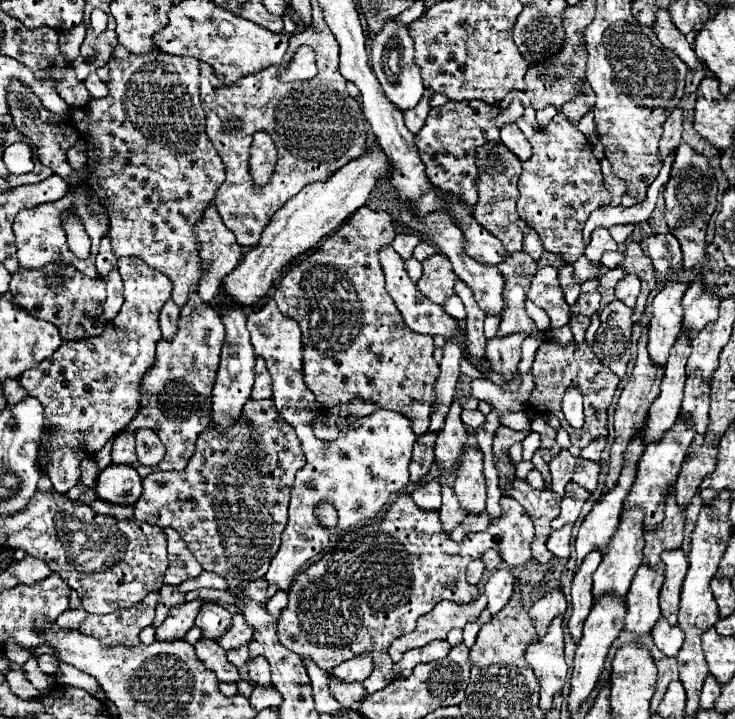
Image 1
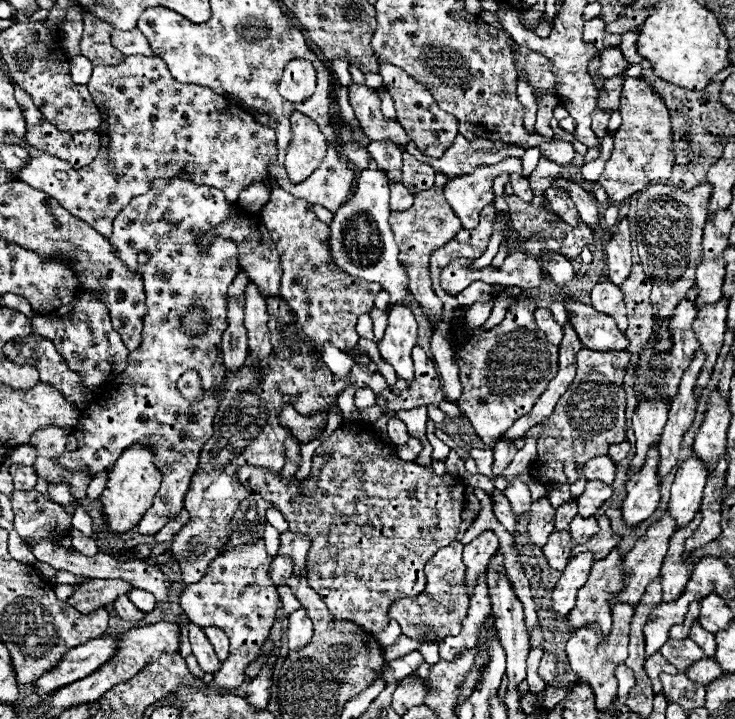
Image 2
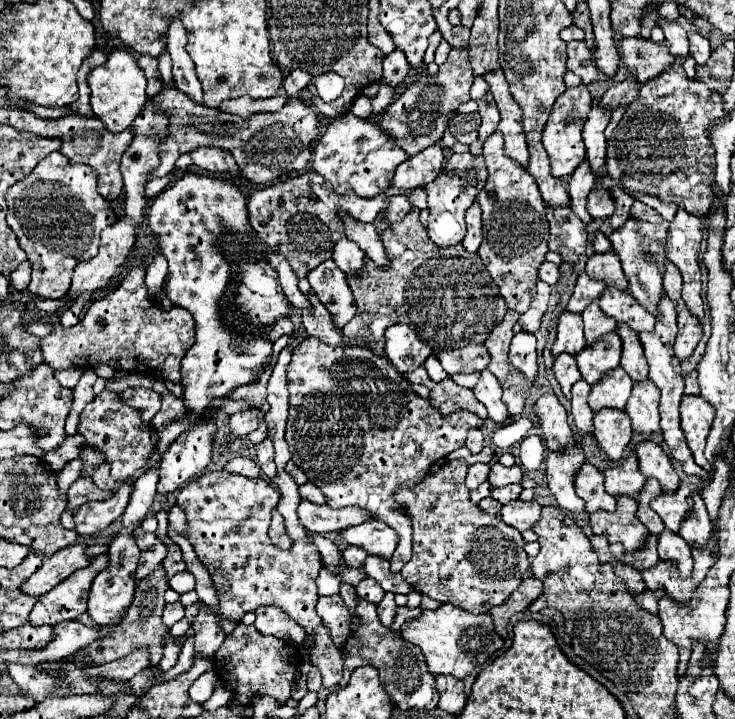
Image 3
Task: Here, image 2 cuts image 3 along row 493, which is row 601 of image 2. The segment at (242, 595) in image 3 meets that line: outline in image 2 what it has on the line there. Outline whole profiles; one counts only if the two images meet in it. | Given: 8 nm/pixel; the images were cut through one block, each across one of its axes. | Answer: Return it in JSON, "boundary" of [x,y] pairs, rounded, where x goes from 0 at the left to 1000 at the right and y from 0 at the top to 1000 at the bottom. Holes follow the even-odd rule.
{"boundary":[[[356,748],[343,757],[321,759],[297,771],[286,784],[280,801],[267,812],[256,812],[245,829],[245,843],[261,868],[269,868],[275,873],[297,871],[313,887],[313,912],[302,921],[288,949],[297,960],[316,962],[332,949],[335,926],[348,918],[365,885],[365,873],[373,868],[381,834],[376,815],[370,815],[365,804],[367,779],[370,776],[362,771]]]}

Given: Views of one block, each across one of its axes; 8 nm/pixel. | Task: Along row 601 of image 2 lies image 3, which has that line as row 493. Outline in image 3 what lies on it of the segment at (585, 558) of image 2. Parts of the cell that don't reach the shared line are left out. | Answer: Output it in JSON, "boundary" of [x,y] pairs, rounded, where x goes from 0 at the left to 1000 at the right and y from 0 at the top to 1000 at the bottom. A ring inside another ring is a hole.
{"boundary":[[[773,620],[770,629],[748,629],[743,637],[743,670],[762,701],[765,709],[792,715],[795,709],[795,695],[784,690],[784,676],[781,665],[784,656],[789,654],[789,645],[795,645],[795,629],[789,620]]]}

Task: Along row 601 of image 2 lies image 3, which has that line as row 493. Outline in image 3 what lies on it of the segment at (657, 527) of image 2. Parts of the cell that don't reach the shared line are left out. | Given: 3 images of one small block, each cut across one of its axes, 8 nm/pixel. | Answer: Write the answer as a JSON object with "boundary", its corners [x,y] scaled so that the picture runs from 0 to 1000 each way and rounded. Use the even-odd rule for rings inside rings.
{"boundary":[[[857,631],[844,648],[827,651],[822,662],[824,662],[824,684],[833,690],[857,690],[868,695],[879,673],[879,665],[868,651],[865,631]]]}

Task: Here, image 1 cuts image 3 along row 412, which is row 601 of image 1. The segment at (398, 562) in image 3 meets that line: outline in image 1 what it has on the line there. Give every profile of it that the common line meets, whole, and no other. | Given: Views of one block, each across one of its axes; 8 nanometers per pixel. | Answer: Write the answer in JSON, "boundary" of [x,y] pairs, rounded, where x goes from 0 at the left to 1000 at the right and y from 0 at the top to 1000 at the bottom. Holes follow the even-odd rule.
{"boundary":[[[541,690],[533,701],[528,701],[528,707],[525,707],[525,712],[522,712],[522,720],[520,720],[514,729],[479,732],[479,734],[468,737],[463,745],[457,745],[454,751],[449,751],[449,759],[441,765],[441,773],[438,773],[433,782],[422,784],[416,793],[408,793],[408,796],[400,801],[397,815],[395,815],[395,821],[392,821],[392,823],[395,823],[395,837],[392,837],[392,843],[386,846],[386,851],[384,851],[381,862],[378,862],[378,885],[381,885],[381,893],[384,893],[389,901],[395,901],[397,907],[408,910],[408,912],[424,912],[424,915],[430,915],[430,924],[435,924],[435,929],[452,932],[454,926],[460,926],[460,924],[465,924],[465,921],[471,921],[471,918],[479,918],[479,915],[484,915],[484,912],[490,912],[490,910],[498,910],[498,907],[525,907],[533,890],[550,885],[550,882],[555,882],[555,879],[561,879],[563,871],[566,871],[566,862],[569,862],[571,857],[577,857],[580,851],[585,851],[585,848],[588,848],[596,837],[601,837],[601,834],[615,834],[615,837],[620,837],[620,840],[639,840],[639,837],[645,837],[645,834],[650,832],[653,823],[645,821],[645,815],[634,812],[634,807],[631,807],[631,801],[634,801],[634,787],[637,787],[642,779],[653,776],[653,773],[656,773],[661,765],[667,765],[667,762],[675,765],[686,782],[694,782],[694,787],[710,787],[710,784],[716,784],[718,779],[724,779],[724,768],[721,768],[721,754],[724,754],[724,748],[727,748],[727,729],[724,729],[724,723],[718,720],[718,715],[713,712],[713,707],[710,707],[699,693],[691,693],[691,690],[680,693],[680,707],[683,707],[680,718],[678,718],[678,720],[669,720],[667,732],[664,732],[659,740],[637,743],[629,754],[618,754],[618,751],[604,740],[596,709],[574,709],[574,707],[566,704],[566,698],[563,698],[558,690]]]}

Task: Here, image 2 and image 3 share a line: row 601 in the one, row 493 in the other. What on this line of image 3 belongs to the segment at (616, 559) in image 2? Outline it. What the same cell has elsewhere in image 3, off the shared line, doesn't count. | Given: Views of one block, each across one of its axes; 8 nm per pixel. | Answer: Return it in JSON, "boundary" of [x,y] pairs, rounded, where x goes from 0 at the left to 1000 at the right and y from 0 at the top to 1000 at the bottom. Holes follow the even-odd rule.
{"boundary":[[[797,643],[786,654],[781,670],[784,670],[784,687],[797,698],[800,715],[811,709],[824,709],[824,712],[838,709],[838,693],[822,682],[822,662],[805,645]]]}

